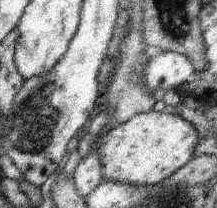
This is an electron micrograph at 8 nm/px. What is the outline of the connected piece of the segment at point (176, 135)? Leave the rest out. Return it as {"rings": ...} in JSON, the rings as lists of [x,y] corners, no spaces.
{"rings":[[[152,110],[135,115],[126,123],[114,124],[111,129],[103,132],[95,139],[94,150],[98,154],[101,163],[103,181],[150,189],[151,186],[160,184],[173,173],[176,173],[194,157],[194,148],[198,145],[200,138],[194,126],[182,116]]]}

